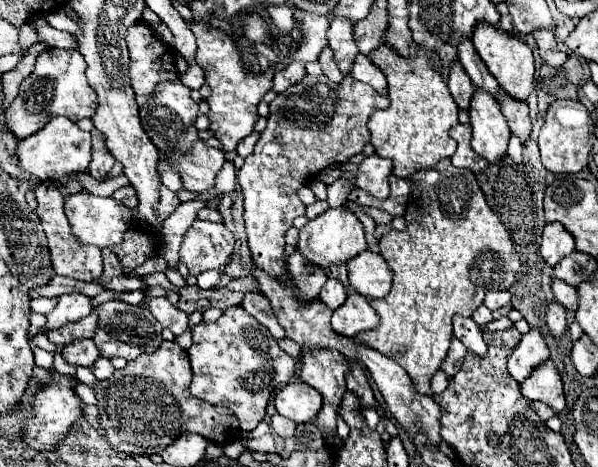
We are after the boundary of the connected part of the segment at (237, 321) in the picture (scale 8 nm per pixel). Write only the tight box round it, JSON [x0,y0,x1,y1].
[188,307,296,431]

